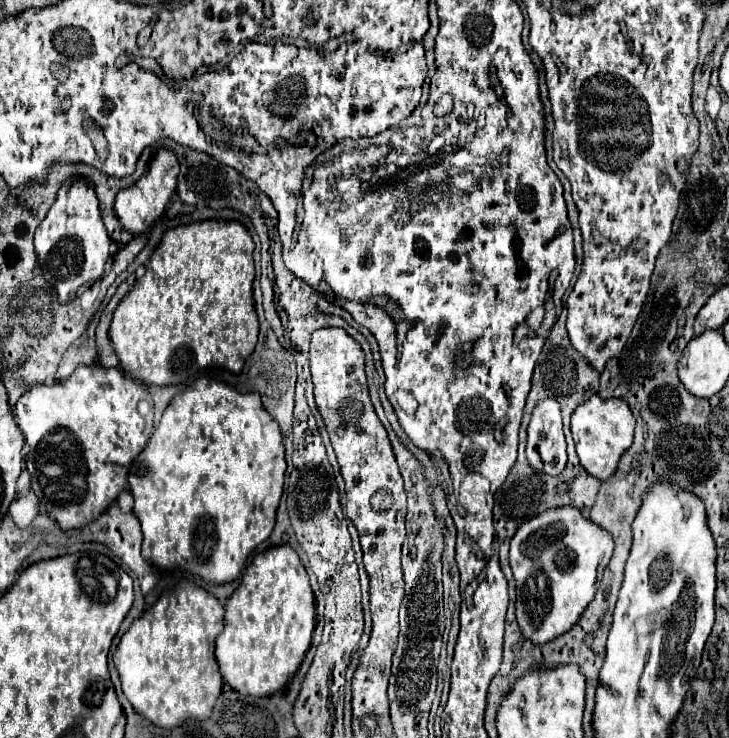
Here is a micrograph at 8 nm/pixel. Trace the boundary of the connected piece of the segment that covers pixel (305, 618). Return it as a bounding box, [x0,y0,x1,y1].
[215,546,315,696]

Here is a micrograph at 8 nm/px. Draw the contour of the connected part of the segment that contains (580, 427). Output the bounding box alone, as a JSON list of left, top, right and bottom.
[571,396,635,480]

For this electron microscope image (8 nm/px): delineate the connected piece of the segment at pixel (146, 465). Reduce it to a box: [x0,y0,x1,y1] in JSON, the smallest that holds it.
[129,378,285,584]

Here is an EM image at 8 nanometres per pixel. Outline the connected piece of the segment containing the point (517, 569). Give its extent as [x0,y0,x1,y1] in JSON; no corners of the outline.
[509,506,613,644]

